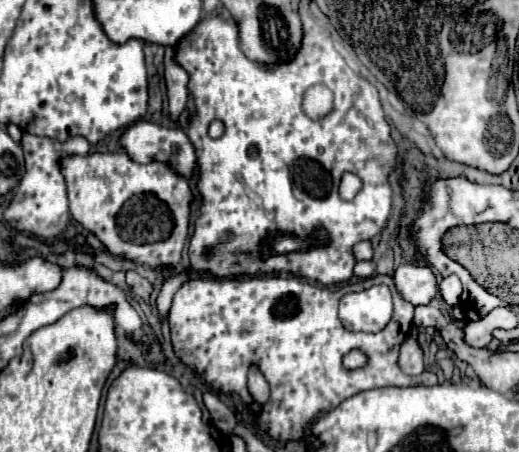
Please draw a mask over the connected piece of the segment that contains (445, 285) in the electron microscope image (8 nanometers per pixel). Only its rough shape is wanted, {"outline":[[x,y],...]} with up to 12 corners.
{"outline":[[458,276],[440,282],[440,294],[450,306],[456,306],[462,294]]}

